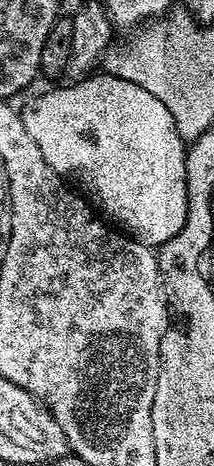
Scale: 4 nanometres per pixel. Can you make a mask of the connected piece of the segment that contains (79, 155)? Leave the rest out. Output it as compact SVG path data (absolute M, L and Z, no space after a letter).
M92 73L86 79L68 82L68 87L55 87L37 96L31 108L22 112L23 124L25 129L29 129L29 137L37 141L41 157L49 161L56 173L86 192L90 202L108 220L116 219L111 221L126 234L139 239L147 247L158 249L177 237L187 220L185 140L179 135L173 113L169 113L169 109L165 109L149 89L110 73L99 74Z

